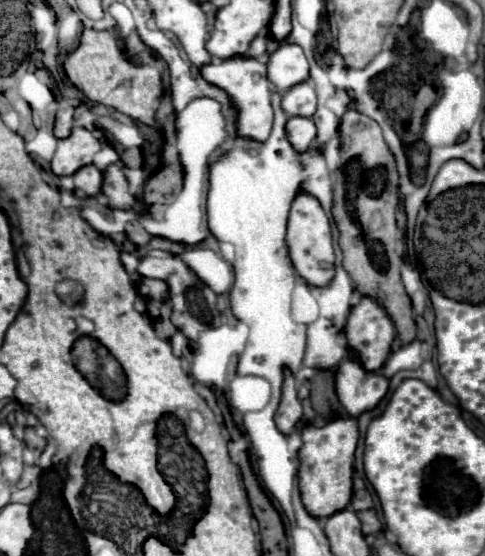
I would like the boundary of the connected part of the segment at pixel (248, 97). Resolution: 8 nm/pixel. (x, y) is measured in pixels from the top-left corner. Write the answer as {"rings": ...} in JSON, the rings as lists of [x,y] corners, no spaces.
{"rings":[[[232,55],[222,61],[212,61],[202,65],[202,77],[230,93],[234,105],[238,107],[236,129],[238,135],[250,137],[254,141],[264,141],[272,129],[272,105],[270,105],[270,87],[266,79],[266,65],[248,55]]]}

